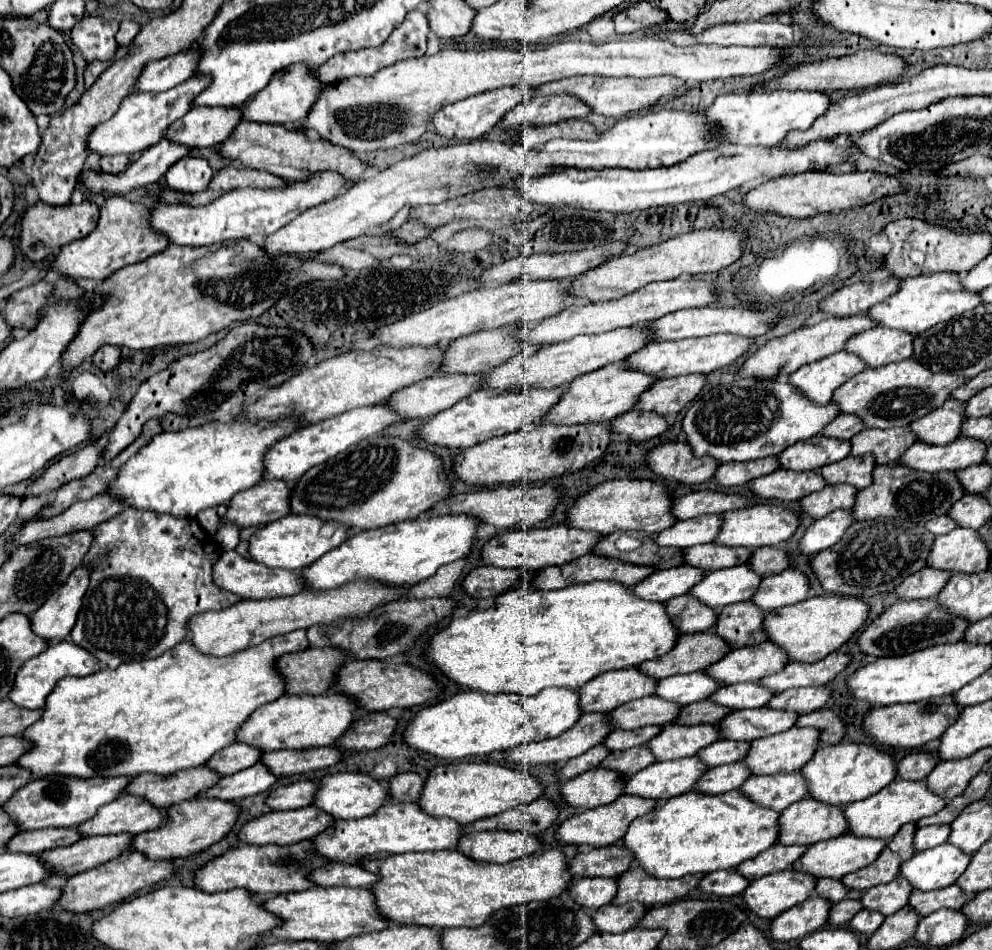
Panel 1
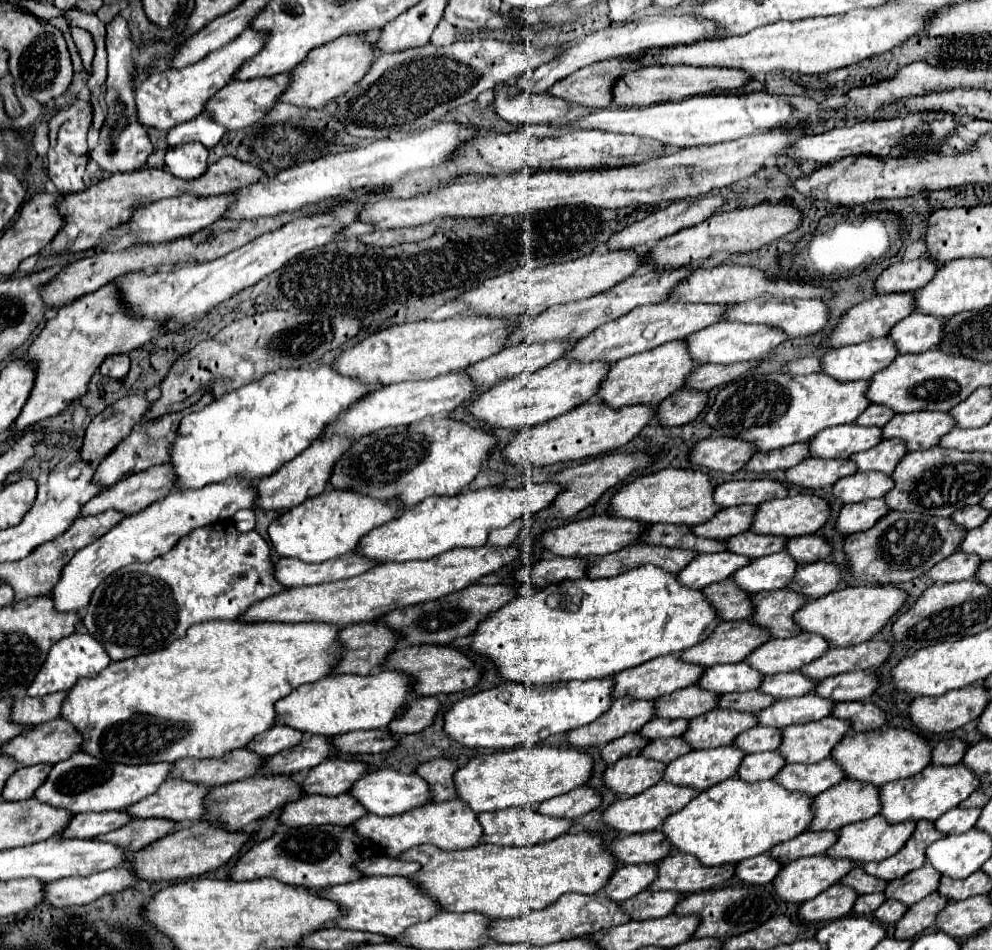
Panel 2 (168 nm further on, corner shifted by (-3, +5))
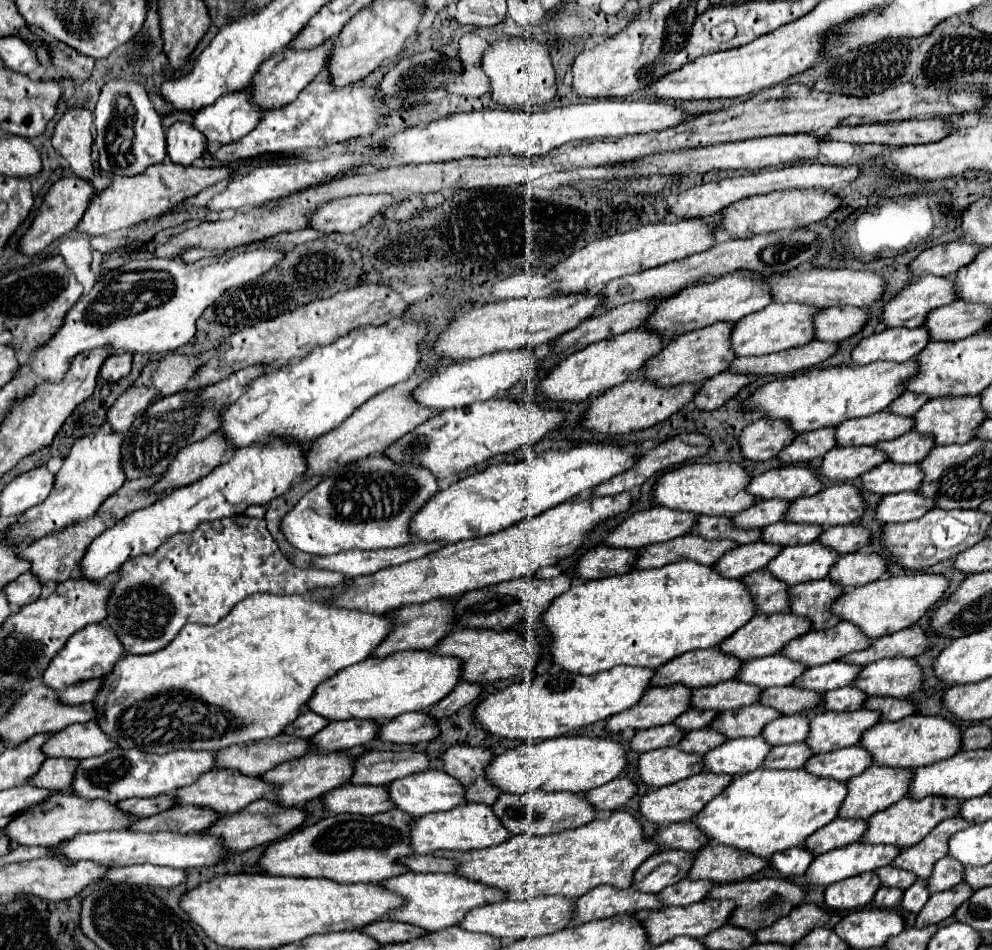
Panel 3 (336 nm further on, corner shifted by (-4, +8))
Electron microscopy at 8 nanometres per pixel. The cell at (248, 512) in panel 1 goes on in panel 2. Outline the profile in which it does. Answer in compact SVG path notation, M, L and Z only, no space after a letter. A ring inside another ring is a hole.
M339 437L319 439L317 443L311 443L301 455L297 455L297 459L291 459L289 463L285 463L285 467L279 467L273 475L267 475L259 483L255 483L255 491L257 491L255 509L289 511L301 505L305 499L313 495L321 495L327 487L327 479L333 463L349 449L349 445L351 445L351 439L339 439Z

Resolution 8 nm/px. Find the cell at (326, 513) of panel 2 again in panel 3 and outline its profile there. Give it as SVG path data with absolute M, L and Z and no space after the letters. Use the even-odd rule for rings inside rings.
M368 456L328 474L282 520L288 542L302 552L330 556L344 550L394 548L412 542L412 516L438 492L438 482L426 468L394 464L388 456Z

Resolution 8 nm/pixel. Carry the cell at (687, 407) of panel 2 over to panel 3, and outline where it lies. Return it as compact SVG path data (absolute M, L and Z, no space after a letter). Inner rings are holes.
M722 372L702 384L702 390L696 394L694 404L698 410L716 410L724 406L730 398L734 398L750 382L752 382L750 376Z

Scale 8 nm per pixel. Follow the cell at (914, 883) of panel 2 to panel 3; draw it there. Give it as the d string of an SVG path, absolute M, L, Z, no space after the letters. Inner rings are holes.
M952 856L938 860L938 864L934 864L934 872L928 880L930 892L934 894L934 892L954 888L956 884L962 882L962 872L964 872L964 864L958 864L958 860L954 860Z

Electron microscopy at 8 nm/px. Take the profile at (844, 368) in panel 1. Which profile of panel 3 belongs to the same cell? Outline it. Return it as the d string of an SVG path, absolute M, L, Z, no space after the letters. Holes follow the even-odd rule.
M926 326L918 328L888 328L884 332L864 338L852 352L854 364L870 364L876 360L906 362L930 342Z

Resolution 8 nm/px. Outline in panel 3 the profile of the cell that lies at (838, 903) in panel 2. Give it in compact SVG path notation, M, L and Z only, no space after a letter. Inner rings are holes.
M864 872L830 884L826 888L826 906L832 910L856 910L872 902L874 892L880 888L880 878L876 872Z

